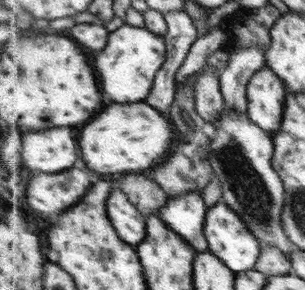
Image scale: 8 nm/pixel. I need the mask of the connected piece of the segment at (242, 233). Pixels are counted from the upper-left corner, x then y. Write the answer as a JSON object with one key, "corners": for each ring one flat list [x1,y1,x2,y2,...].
{"corners":[[223,200,209,208,206,235,210,242,210,251,223,259,236,273,255,269,264,245,251,230,249,223,229,203]]}

